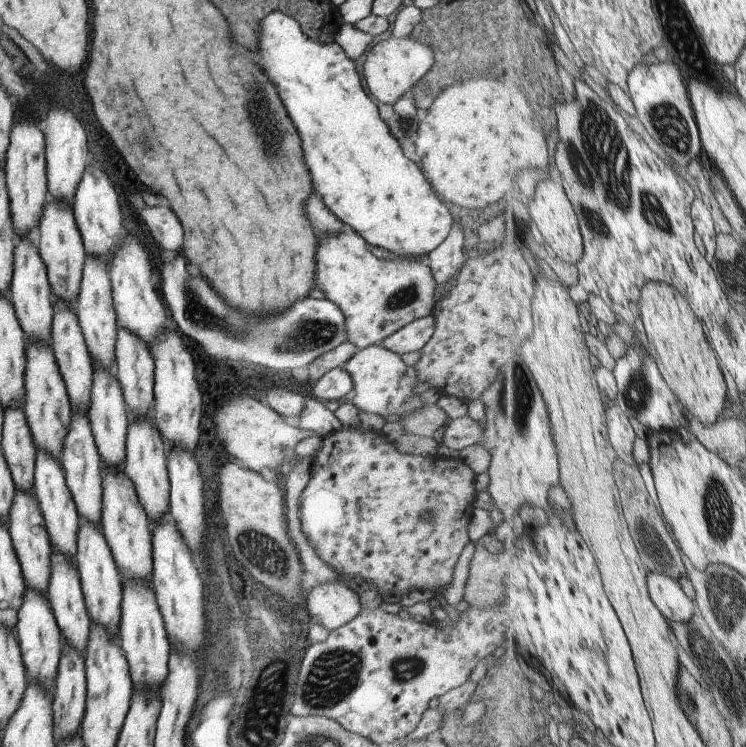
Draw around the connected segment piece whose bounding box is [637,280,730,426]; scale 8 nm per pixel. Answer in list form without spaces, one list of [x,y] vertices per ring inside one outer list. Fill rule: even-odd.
[[[650,280],[642,291],[642,304],[637,310],[645,324],[650,352],[676,396],[704,424],[712,426],[721,422],[726,402],[730,401],[728,384],[718,352],[710,344],[706,324],[696,314],[690,300],[677,286]]]

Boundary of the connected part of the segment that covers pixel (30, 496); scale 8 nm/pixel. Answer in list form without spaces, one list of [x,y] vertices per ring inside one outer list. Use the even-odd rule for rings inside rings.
[[[15,490],[14,504],[10,508],[10,520],[8,520],[8,532],[20,562],[20,568],[24,577],[25,587],[34,588],[42,592],[48,598],[48,582],[50,582],[50,558],[51,546],[46,530],[40,506],[33,492],[24,492],[24,490]]]

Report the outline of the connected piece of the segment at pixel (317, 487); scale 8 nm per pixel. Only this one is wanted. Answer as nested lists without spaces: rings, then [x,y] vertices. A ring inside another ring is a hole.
[[[342,428],[336,432],[330,433],[322,438],[322,446],[316,451],[315,458],[313,461],[313,465],[310,472],[310,479],[307,483],[306,487],[302,491],[301,496],[298,499],[299,502],[299,512],[298,517],[301,522],[302,532],[304,536],[307,538],[309,544],[315,550],[317,556],[327,565],[329,568],[332,568],[334,572],[340,572],[340,574],[345,575],[355,575],[361,577],[365,581],[370,584],[370,590],[374,590],[378,592],[378,594],[383,598],[386,596],[400,596],[400,599],[404,594],[410,592],[410,590],[421,590],[422,592],[432,592],[434,596],[438,596],[442,594],[442,592],[450,591],[454,585],[451,583],[453,580],[454,568],[456,566],[456,562],[458,562],[458,558],[460,558],[460,554],[462,554],[462,550],[464,550],[464,546],[468,544],[470,541],[470,537],[468,534],[468,525],[469,520],[471,519],[471,514],[473,511],[474,505],[478,504],[480,501],[478,500],[478,492],[476,490],[476,483],[477,483],[477,474],[472,472],[472,468],[470,466],[466,466],[464,461],[457,457],[431,457],[431,456],[420,456],[420,455],[409,455],[405,453],[399,452],[396,447],[394,446],[393,442],[389,442],[387,437],[382,431],[371,431],[370,429],[365,430],[364,428]],[[424,514],[429,515],[428,519],[423,517]]]

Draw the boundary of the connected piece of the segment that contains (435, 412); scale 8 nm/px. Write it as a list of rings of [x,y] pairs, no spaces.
[[[424,404],[422,408],[416,408],[410,416],[399,418],[408,434],[418,434],[418,436],[431,436],[440,428],[447,426],[448,414],[435,404]]]

